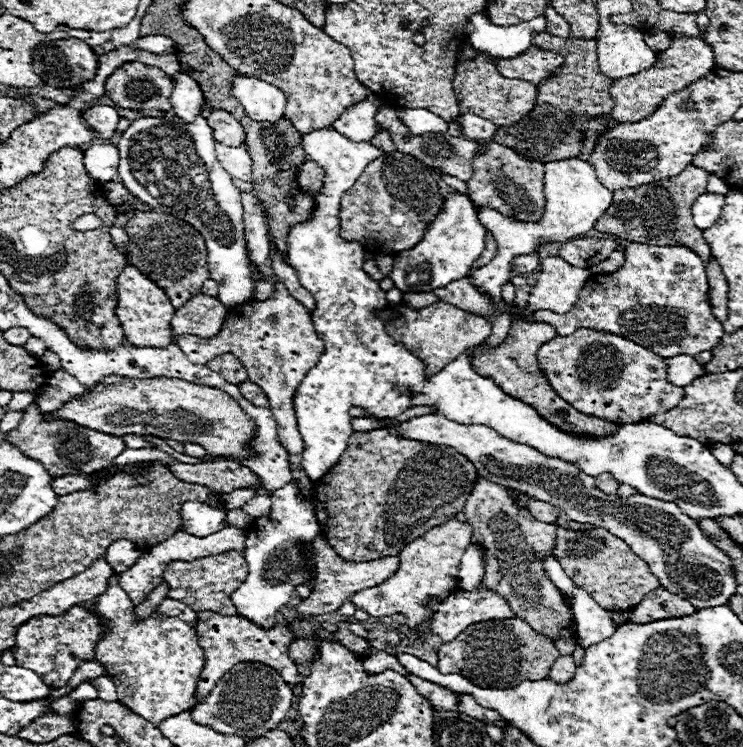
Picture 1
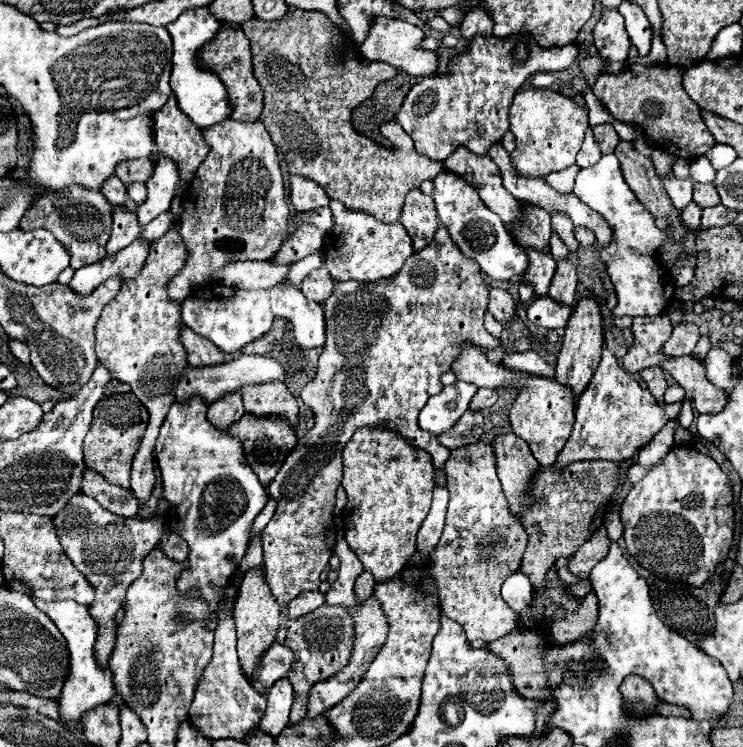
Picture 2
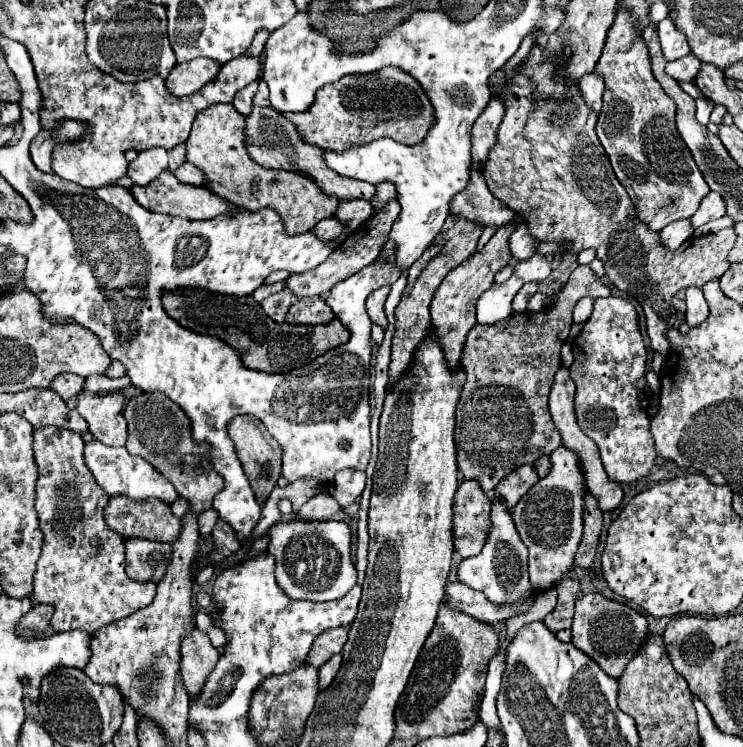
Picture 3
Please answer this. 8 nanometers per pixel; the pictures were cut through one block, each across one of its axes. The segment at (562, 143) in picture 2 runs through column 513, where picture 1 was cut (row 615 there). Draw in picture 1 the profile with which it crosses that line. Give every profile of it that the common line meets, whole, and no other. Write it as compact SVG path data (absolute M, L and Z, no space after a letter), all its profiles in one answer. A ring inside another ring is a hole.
M118 574L108 580L108 590L98 596L96 612L108 622L104 638L96 646L96 660L106 666L108 676L116 684L118 700L128 706L134 714L140 714L144 720L156 724L168 716L176 716L194 706L194 690L204 668L204 650L198 644L196 630L178 618L168 618L154 612L148 620L134 622L134 606L126 592L118 584Z

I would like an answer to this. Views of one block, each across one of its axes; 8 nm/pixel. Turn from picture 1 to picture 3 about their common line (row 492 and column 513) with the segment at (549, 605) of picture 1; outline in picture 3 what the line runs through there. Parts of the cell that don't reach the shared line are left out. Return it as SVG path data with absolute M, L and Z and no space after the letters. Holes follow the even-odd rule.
M520 466L516 468L512 474L508 474L498 486L496 486L496 494L504 500L508 512L518 504L518 500L538 482L538 476L534 472L532 466Z

